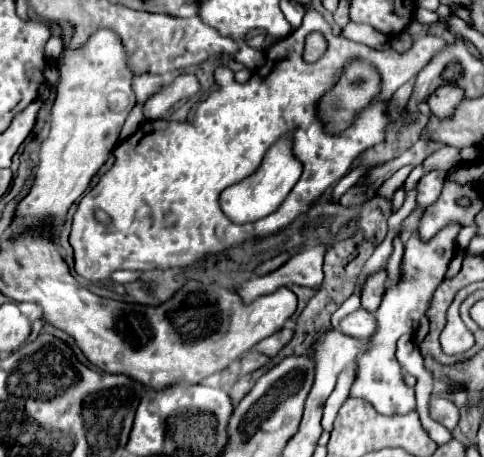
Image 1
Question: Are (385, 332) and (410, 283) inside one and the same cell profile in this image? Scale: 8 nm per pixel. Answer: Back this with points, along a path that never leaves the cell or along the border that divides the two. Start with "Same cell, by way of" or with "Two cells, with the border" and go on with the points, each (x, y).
Same cell, by way of (393, 308)

